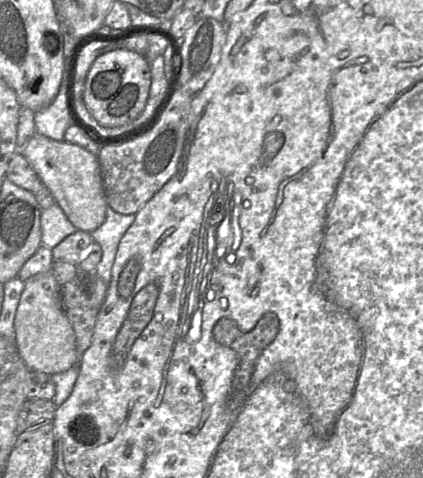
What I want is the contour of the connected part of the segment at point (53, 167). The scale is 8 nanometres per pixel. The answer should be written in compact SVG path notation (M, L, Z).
M38 133L19 152L26 157L56 203L78 230L91 233L104 223L108 205L97 155L76 144L53 140Z

